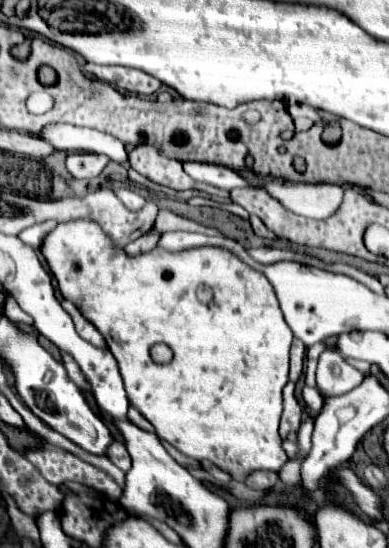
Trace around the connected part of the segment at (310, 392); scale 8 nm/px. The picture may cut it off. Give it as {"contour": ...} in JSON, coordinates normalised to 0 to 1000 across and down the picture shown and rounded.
{"contour":[[[787,703],[787,706],[776,710],[776,728],[781,728],[792,750],[802,754],[802,761],[812,761],[812,757],[823,754],[823,746],[828,746],[828,735],[833,735],[823,714],[807,706],[792,706],[792,703]]]}

